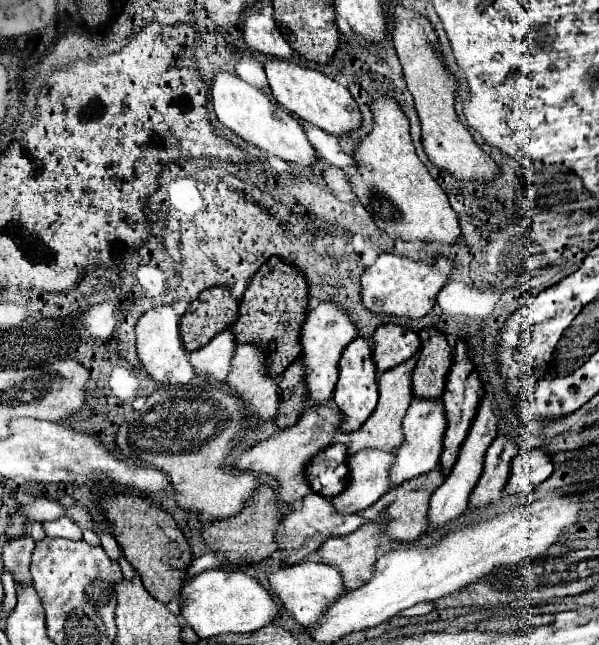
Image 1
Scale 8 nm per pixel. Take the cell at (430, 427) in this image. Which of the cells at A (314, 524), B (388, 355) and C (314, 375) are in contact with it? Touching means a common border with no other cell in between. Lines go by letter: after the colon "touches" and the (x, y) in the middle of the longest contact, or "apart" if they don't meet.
A: apart
B: apart
C: apart

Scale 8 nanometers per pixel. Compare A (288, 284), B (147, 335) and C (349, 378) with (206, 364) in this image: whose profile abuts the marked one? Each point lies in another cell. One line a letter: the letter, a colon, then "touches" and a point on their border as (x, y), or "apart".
A: touches (234, 334)
B: touches (192, 364)
C: apart

